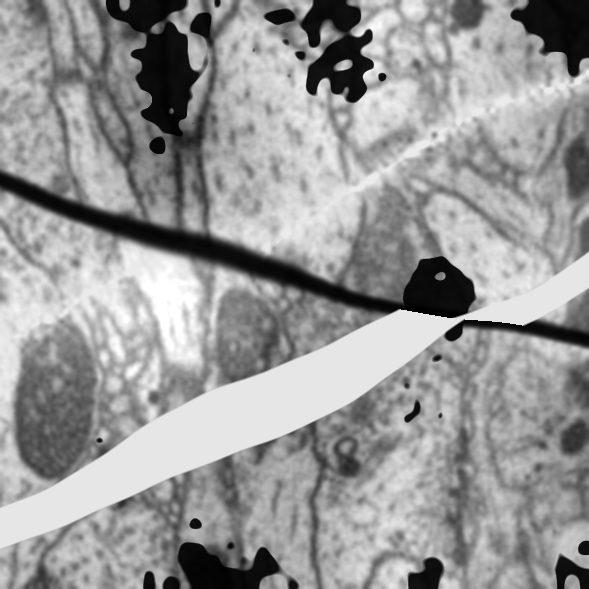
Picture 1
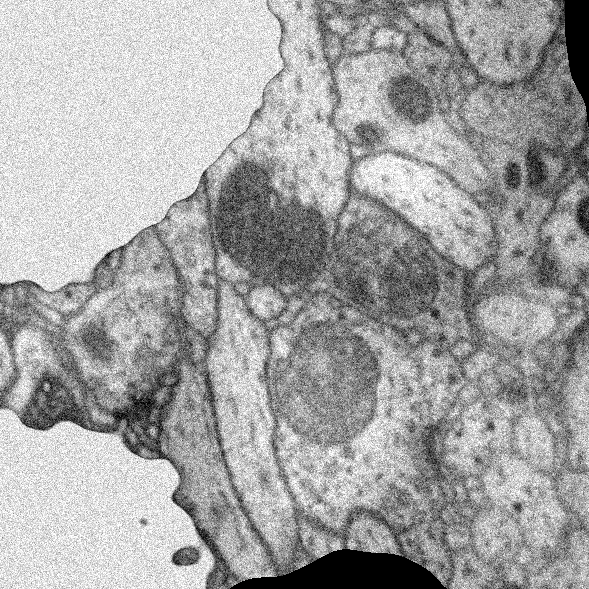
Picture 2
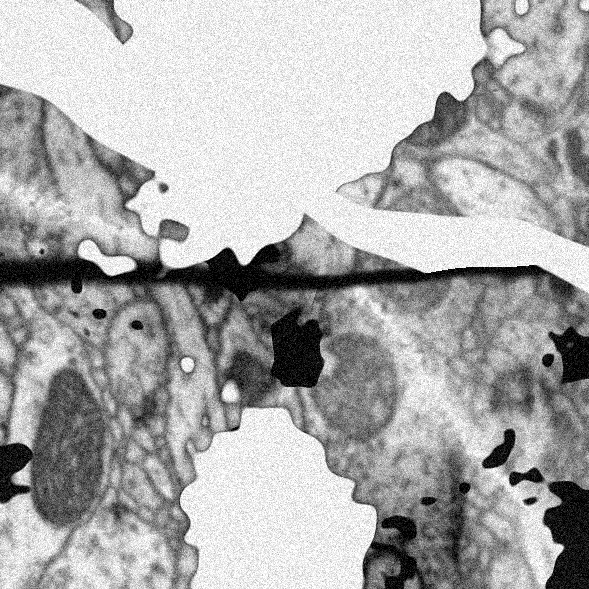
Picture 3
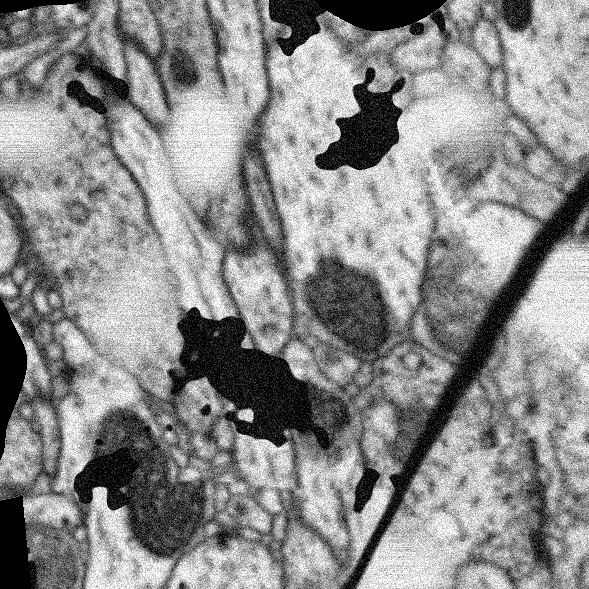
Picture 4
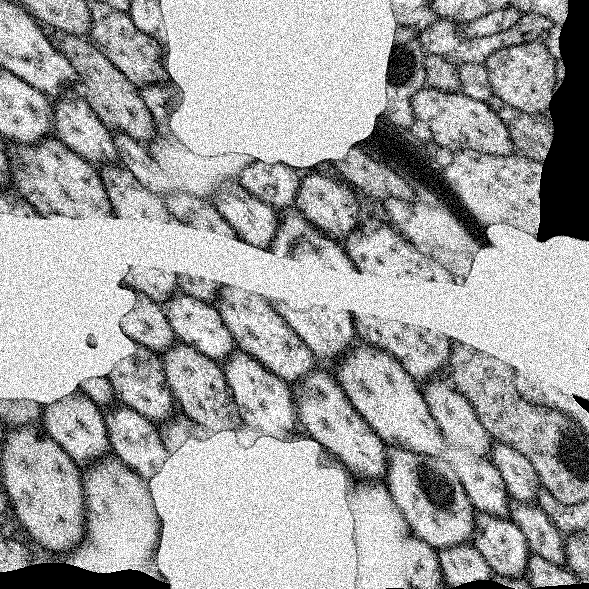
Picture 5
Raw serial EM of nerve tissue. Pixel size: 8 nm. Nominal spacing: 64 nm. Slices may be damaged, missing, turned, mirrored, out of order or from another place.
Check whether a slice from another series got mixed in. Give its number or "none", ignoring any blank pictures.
5

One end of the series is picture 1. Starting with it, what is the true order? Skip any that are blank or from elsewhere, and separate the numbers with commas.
1, 4, 3, 2

